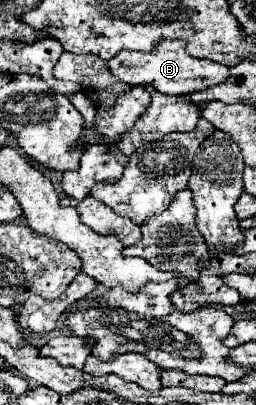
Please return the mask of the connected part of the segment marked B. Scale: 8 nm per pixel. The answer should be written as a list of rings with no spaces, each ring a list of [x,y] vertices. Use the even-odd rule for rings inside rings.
[[[161,41],[151,53],[121,51],[113,59],[109,59],[107,65],[111,73],[119,77],[119,81],[131,85],[151,85],[165,95],[191,95],[211,85],[221,85],[229,77],[229,67],[187,55],[183,41]]]

